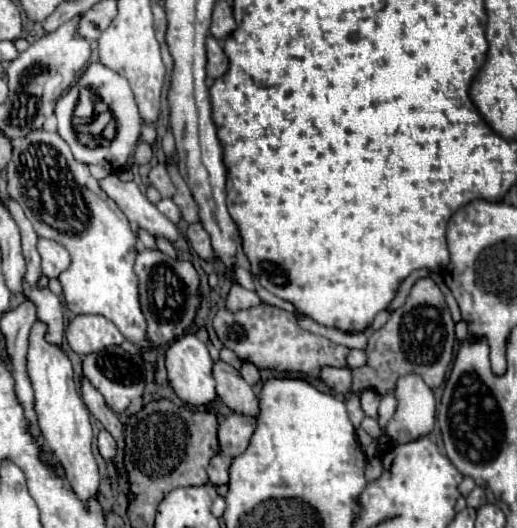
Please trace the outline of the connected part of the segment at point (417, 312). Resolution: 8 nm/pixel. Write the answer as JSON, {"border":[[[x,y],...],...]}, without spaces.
{"border":[[[430,277],[418,279],[406,303],[390,315],[390,319],[378,333],[372,333],[368,337],[368,345],[364,349],[364,353],[368,355],[366,365],[360,369],[352,369],[352,393],[346,407],[354,427],[360,427],[360,421],[364,419],[364,411],[360,407],[360,395],[364,389],[374,389],[380,395],[392,393],[396,381],[410,373],[420,375],[432,389],[440,387],[452,361],[454,339],[454,321],[440,287]]]}

